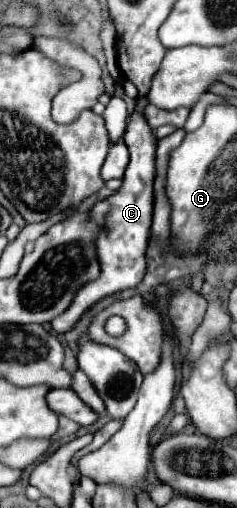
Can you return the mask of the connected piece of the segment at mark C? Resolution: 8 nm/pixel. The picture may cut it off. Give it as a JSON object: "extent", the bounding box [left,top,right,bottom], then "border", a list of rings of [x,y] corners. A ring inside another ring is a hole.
{"extent":[52,96,156,334],"border":[[[140,96],[136,100],[134,112],[128,118],[124,142],[130,150],[130,164],[122,178],[120,190],[116,190],[110,198],[98,202],[90,210],[92,218],[104,226],[100,240],[96,242],[98,260],[102,266],[102,278],[98,278],[98,282],[90,282],[90,286],[84,286],[78,292],[78,298],[74,298],[74,306],[70,306],[70,310],[66,310],[62,318],[56,318],[52,322],[52,328],[58,334],[72,330],[76,322],[82,318],[82,314],[102,298],[118,294],[122,290],[136,288],[146,276],[146,248],[148,248],[152,214],[154,214],[154,178],[156,178],[156,136],[146,122],[144,116],[146,106],[148,106],[148,98]]]}

